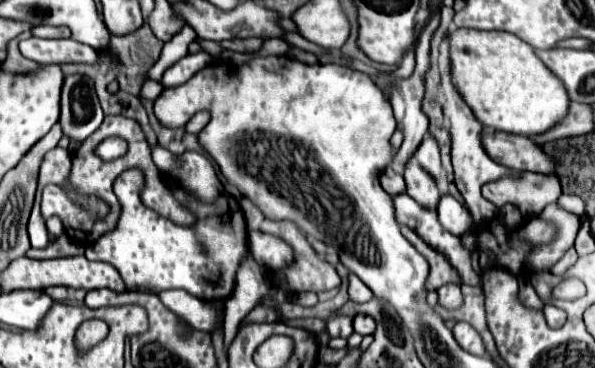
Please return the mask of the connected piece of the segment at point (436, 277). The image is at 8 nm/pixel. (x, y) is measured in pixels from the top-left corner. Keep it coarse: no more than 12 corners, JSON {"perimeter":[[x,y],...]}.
{"perimeter":[[415,231],[401,233],[427,259],[427,291],[461,285],[461,275],[443,253],[437,253]]}

